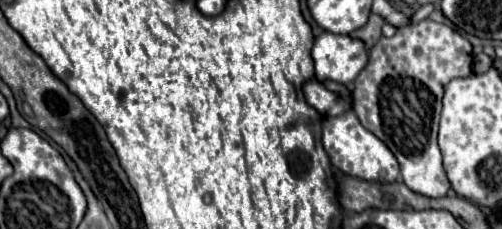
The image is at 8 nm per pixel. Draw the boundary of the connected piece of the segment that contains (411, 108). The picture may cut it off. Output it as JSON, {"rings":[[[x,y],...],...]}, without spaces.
{"rings":[[[423,19],[415,25],[397,29],[393,37],[381,37],[379,43],[369,51],[369,61],[353,83],[353,109],[361,125],[369,129],[373,135],[377,135],[393,151],[393,155],[397,155],[405,185],[419,195],[443,197],[451,189],[451,183],[441,163],[441,151],[437,145],[441,99],[445,83],[457,77],[471,75],[473,73],[471,67],[473,67],[471,43],[449,25]]]}

